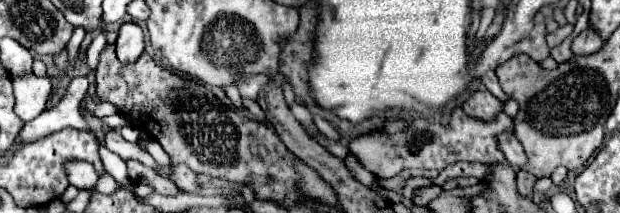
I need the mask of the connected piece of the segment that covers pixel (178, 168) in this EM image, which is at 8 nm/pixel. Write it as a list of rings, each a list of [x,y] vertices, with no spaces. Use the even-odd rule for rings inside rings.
[[[180,163],[180,165],[172,165],[170,169],[174,171],[172,181],[176,183],[176,187],[180,191],[186,191],[186,193],[196,193],[198,191],[198,177],[188,165]]]

